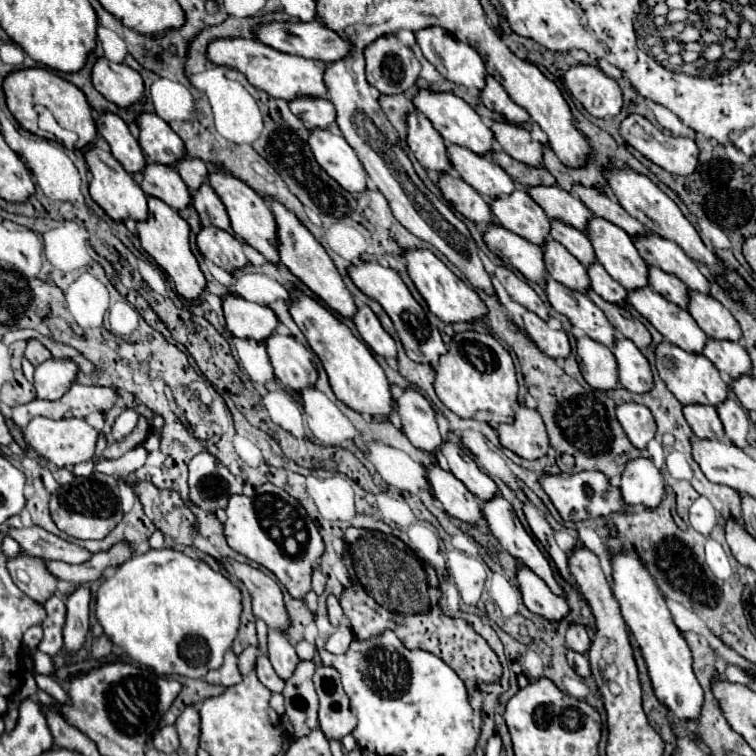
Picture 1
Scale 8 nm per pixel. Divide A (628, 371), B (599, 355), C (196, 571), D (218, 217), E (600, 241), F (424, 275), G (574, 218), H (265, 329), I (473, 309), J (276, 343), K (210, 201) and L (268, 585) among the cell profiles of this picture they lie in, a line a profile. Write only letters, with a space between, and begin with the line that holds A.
A
B
C
D K
E
F I
G
H
J
L

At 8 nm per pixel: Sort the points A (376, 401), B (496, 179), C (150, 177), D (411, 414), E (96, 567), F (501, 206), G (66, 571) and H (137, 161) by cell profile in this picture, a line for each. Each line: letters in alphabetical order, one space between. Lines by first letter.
A
B
C
D
E G
F
H

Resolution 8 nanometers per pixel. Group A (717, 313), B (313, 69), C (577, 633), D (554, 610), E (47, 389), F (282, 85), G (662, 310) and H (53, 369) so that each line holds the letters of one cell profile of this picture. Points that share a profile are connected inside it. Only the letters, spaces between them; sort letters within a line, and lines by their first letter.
A
B F
C
D
E H
G

